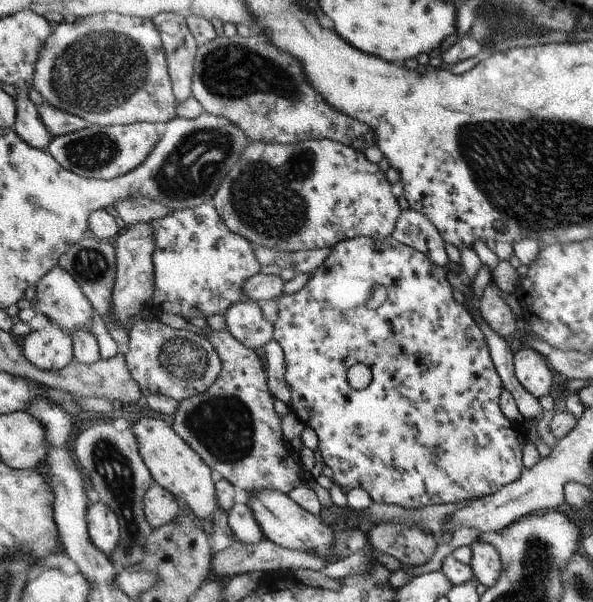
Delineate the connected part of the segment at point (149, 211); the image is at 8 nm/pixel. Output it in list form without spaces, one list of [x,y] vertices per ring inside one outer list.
[[[130,198],[113,206],[125,221],[127,227],[135,224],[146,223],[162,218],[171,210],[149,198]]]

